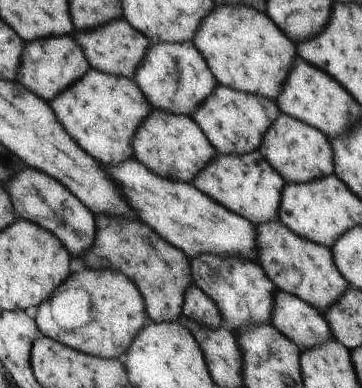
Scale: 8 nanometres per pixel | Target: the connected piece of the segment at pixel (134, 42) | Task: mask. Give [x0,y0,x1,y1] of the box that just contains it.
[73,18,152,79]

